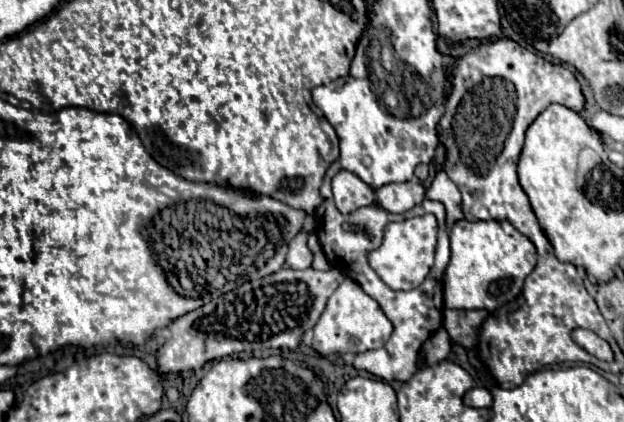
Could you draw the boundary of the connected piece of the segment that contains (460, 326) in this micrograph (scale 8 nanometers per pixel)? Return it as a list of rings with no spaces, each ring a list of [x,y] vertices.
[[[446,309],[442,327],[448,331],[448,335],[454,343],[458,343],[466,349],[472,349],[478,343],[478,331],[486,317],[488,317],[486,311]]]

